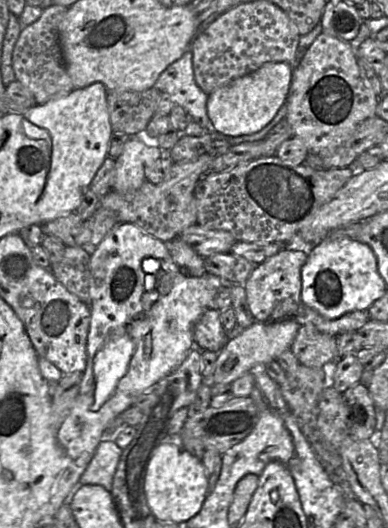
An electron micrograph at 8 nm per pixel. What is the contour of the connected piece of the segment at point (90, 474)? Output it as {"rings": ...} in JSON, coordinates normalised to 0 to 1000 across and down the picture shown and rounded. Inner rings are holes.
{"rings":[[[260,833],[204,917],[247,917],[286,932],[314,852],[296,835]]]}

